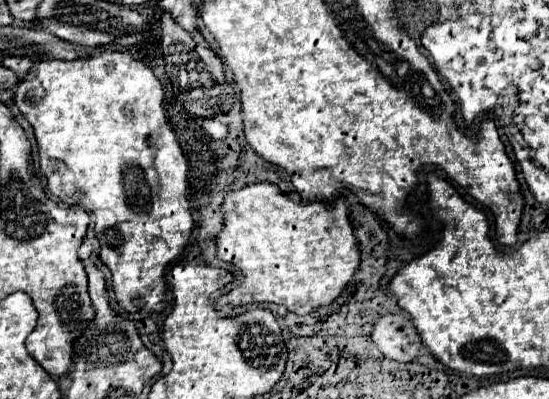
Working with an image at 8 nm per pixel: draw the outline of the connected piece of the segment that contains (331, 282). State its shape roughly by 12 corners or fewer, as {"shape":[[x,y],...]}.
{"shape":[[227,192],[217,258],[249,302],[309,314],[359,266],[345,202]]}

